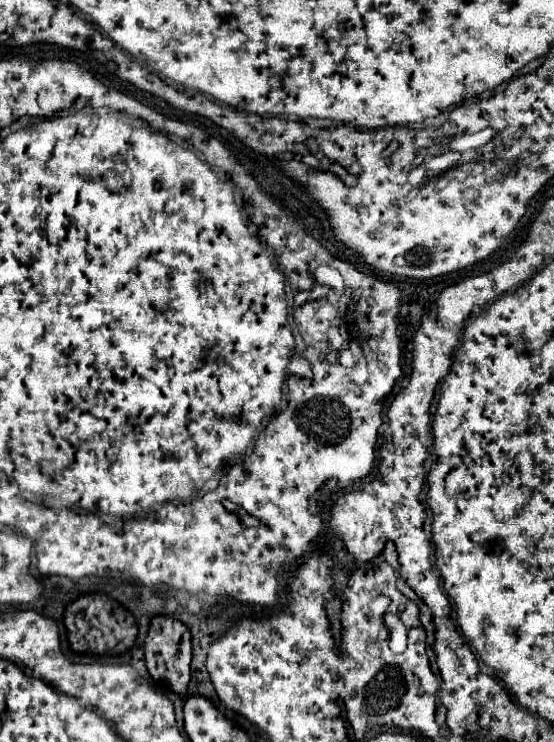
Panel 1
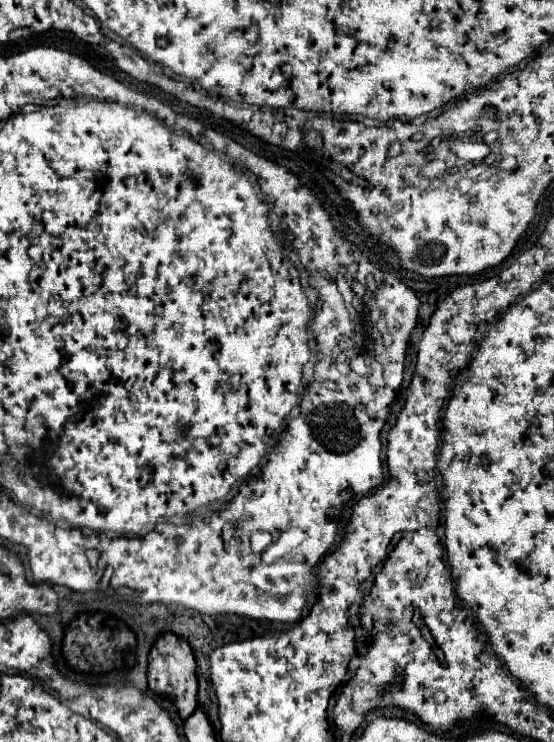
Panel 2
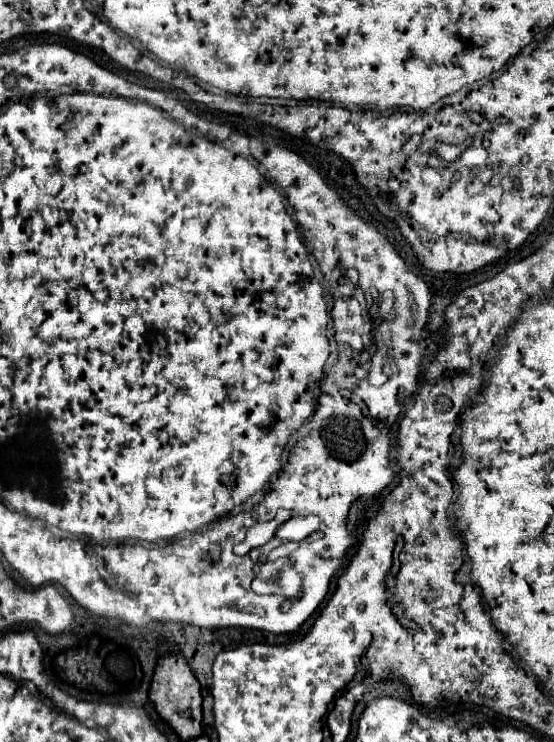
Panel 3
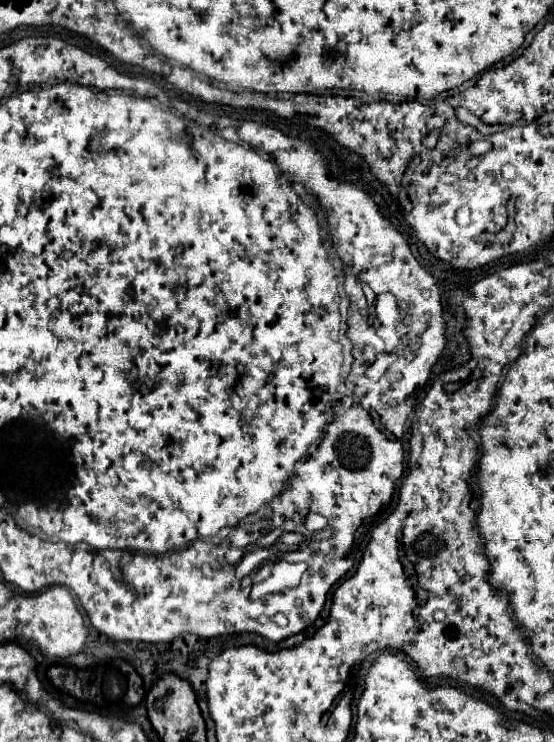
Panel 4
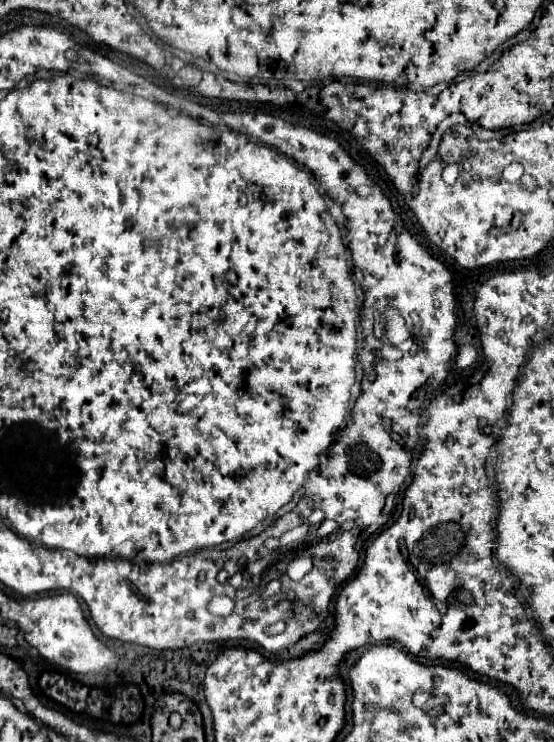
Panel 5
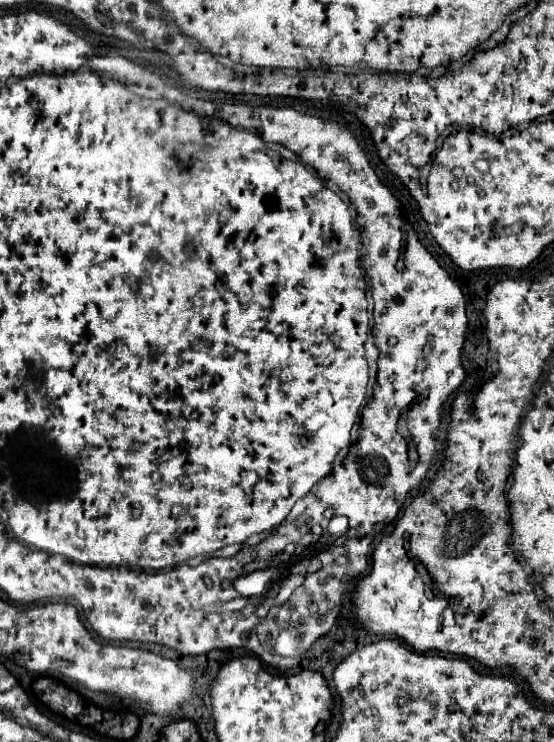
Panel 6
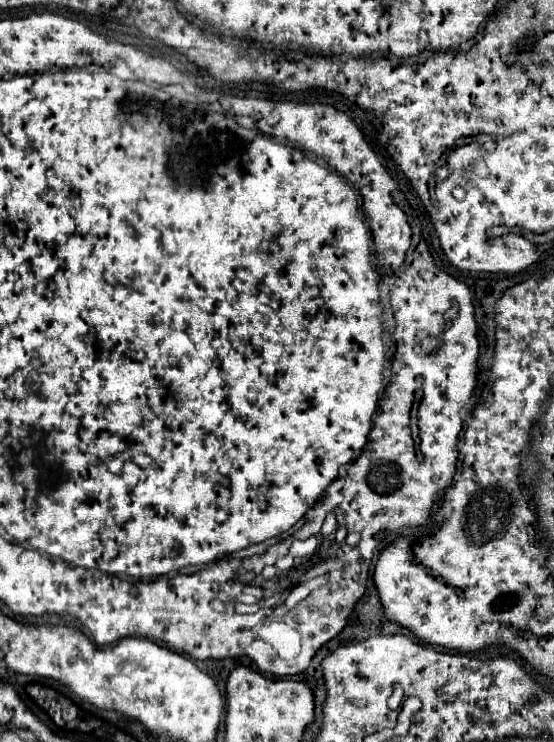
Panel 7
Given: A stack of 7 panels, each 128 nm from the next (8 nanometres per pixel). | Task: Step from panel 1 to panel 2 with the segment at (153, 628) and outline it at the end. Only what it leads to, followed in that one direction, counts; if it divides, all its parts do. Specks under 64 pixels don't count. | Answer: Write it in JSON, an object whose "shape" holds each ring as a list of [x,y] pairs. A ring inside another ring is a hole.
{"shape":[[[164,634],[156,640],[156,644],[150,650],[150,664],[148,664],[148,684],[150,690],[158,692],[160,696],[168,698],[176,708],[182,720],[190,718],[198,706],[198,678],[196,678],[196,660],[194,654],[182,638],[174,634]]]}

